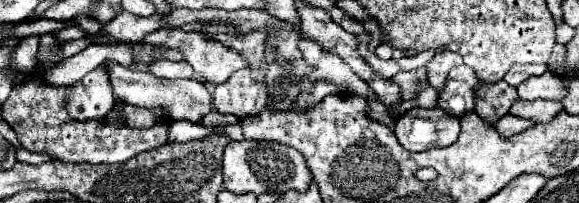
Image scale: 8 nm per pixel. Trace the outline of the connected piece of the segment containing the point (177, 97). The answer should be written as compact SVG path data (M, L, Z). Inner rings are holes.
M106 60L104 68L110 74L110 82L114 86L116 98L138 108L160 108L168 120L188 120L192 124L200 124L200 120L212 110L212 96L206 90L206 86L198 80L166 80L150 72L124 68L114 60Z

